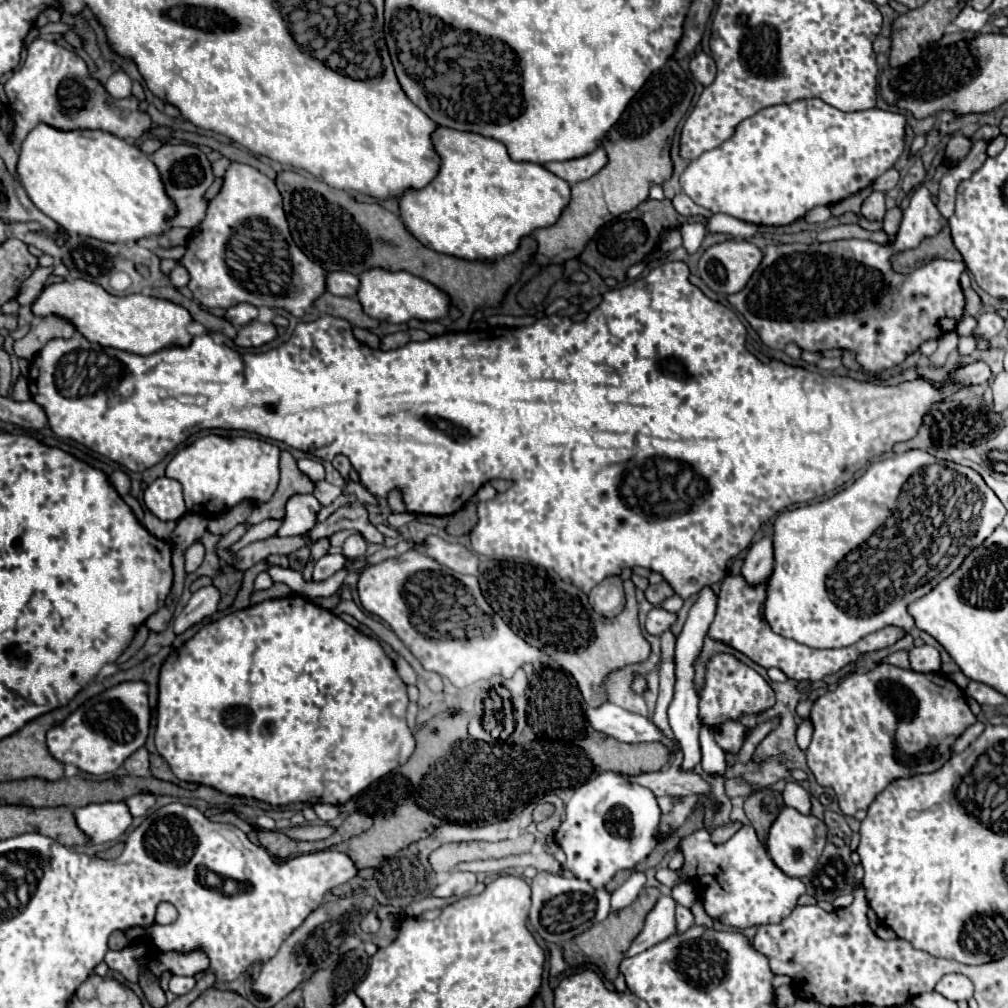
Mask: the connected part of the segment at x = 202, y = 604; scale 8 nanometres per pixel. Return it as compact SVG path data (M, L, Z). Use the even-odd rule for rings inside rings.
M205 586L197 590L191 596L189 604L183 608L183 612L175 618L173 622L175 634L185 632L193 624L198 624L207 616L211 616L217 610L217 604L219 604L219 590L215 586Z

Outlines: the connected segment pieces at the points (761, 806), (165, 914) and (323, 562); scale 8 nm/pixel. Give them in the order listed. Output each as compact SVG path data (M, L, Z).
M759 790L749 794L749 798L745 800L745 814L763 844L767 842L769 826L773 824L773 818L777 818L781 806L781 794L775 790Z
M161 902L157 906L157 914L155 914L155 922L157 924L171 924L177 920L177 908L169 902Z
M325 554L321 560L315 562L313 580L325 580L331 578L335 572L339 572L345 566L347 558L343 554Z

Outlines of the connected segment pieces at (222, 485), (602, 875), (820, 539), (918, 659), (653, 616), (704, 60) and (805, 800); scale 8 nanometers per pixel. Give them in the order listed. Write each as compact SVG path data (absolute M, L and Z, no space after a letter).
M207 434L181 448L167 464L165 474L181 482L189 512L213 518L231 510L241 500L265 502L273 496L279 482L279 448L265 440L247 436L229 440L217 434Z
M603 772L597 778L590 778L575 789L573 798L567 802L567 816L555 834L557 844L567 854L565 868L571 870L577 878L587 880L593 888L603 888L615 876L617 870L633 868L655 848L655 834L659 832L659 814L661 810L653 792L639 784L631 784L621 774Z
M907 450L903 454L897 454L895 458L885 458L879 462L873 462L869 466L869 470L855 480L851 486L847 486L845 490L837 492L835 496L815 502L815 504L807 504L795 510L785 510L777 516L775 526L773 526L773 572L769 576L767 582L767 600L765 600L765 620L769 622L771 630L779 636L797 640L805 646L811 648L841 648L841 646L851 646L857 640L861 640L863 636L877 632L885 626L899 626L907 632L911 632L915 628L915 620L909 616L907 606L917 600L923 598L925 594L929 594L941 580L945 580L947 576L951 576L965 560L965 556L977 548L1005 518L1005 506L1001 504L1001 500L995 496L995 492L983 482L983 478L967 468L967 466L959 466L947 460L937 460L935 456L923 452L923 450Z
M915 646L909 650L909 664L913 672L937 672L941 668L939 652L933 646Z
M653 608L645 618L645 630L653 636L661 636L665 630L669 630L673 622L675 622L675 614L669 614L663 608Z
M703 52L701 54L695 54L691 58L689 68L691 68L693 78L701 86L709 86L713 82L713 78L715 78L715 62L713 62L713 58L709 54L703 54Z
M789 782L785 784L783 790L783 800L787 806L799 810L801 814L809 814L811 812L811 802L809 802L809 792L803 790L797 782Z

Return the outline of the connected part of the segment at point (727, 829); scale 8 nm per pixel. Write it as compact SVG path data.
M731 822L731 824L727 824L727 826L717 826L711 836L713 836L713 840L723 842L723 840L731 838L739 828L741 828L741 822Z

